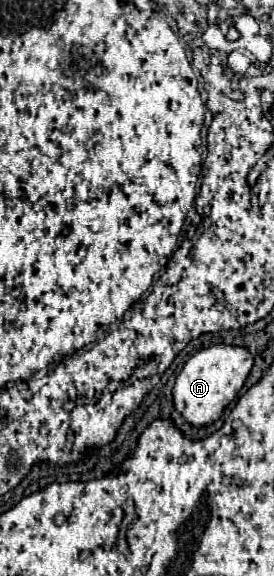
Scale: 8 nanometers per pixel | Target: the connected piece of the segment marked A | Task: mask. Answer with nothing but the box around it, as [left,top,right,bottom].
[173,344,253,426]

